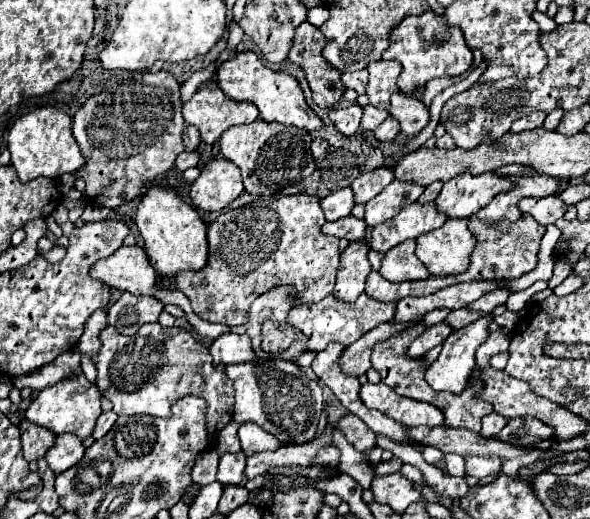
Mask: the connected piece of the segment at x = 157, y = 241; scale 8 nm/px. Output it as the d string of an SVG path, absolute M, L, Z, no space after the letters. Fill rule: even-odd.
M152 186L138 204L136 226L144 238L144 248L150 256L152 268L162 278L174 278L184 270L202 270L208 262L208 240L206 224L200 214L180 200L180 196L170 188Z

